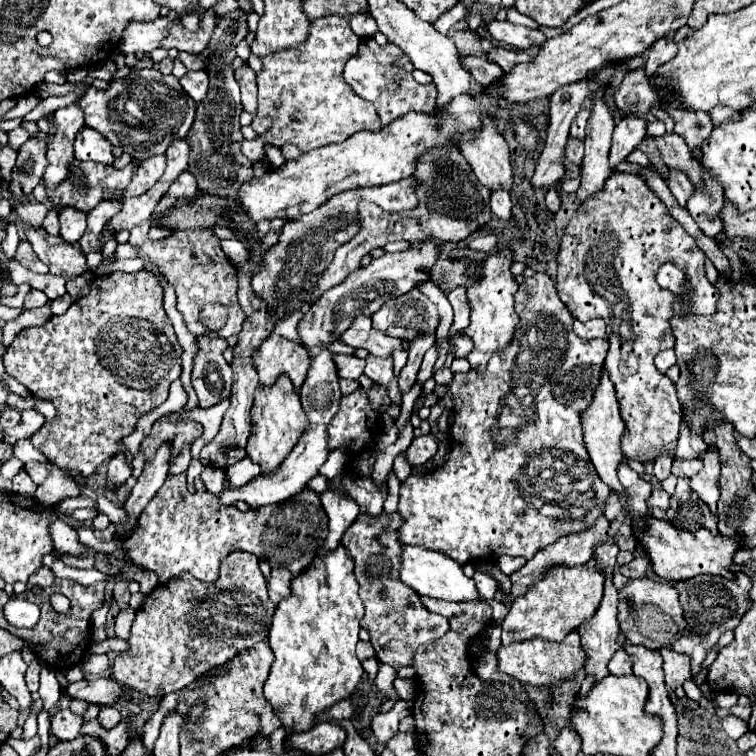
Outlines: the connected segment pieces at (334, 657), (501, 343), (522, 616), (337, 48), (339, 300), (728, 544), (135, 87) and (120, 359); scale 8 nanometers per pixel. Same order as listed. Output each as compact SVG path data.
M339 544L335 550L319 548L315 556L315 564L311 564L311 568L307 568L303 576L293 578L291 596L283 598L277 604L271 632L267 638L275 654L275 662L265 682L265 698L279 712L287 734L311 729L314 726L315 714L355 694L357 684L363 680L361 662L355 656L355 646L359 642L359 630L361 630L359 620L363 618L363 602L357 590L359 586L353 574L351 556L347 556L347 550Z
M497 248L479 266L479 270L477 270L479 282L467 288L471 322L465 330L461 330L461 334L469 336L473 340L473 350L469 352L467 360L479 372L483 372L483 368L487 366L493 352L503 350L503 348L507 348L507 344L511 344L513 334L515 334L515 324L519 324L519 316L515 314L515 308L513 308L513 294L517 292L519 284L515 282L513 274L509 270L511 264L513 264L511 248Z
M553 566L547 570L547 574L543 576L541 582L535 582L531 586L531 590L527 590L525 596L519 596L513 600L513 606L507 614L507 618L503 620L503 644L511 644L511 642L521 642L521 640L529 640L535 636L541 636L545 640L563 640L571 630L577 630L583 620L591 618L599 606L599 600L603 596L603 572L597 570L599 566Z
M325 16L311 22L311 36L307 36L307 42L297 44L295 48L273 52L271 56L261 58L263 68L257 72L257 86L259 86L259 108L257 116L269 116L271 128L263 134L259 134L255 140L243 140L241 152L251 160L253 172L256 178L262 177L267 172L265 164L265 146L277 146L283 148L286 144L294 144L301 148L301 152L309 152L315 148L321 148L325 144L337 144L353 136L361 130L377 132L381 128L379 116L375 112L375 106L363 98L359 98L351 86L343 80L343 66L345 62L355 56L359 48L361 38L349 28L349 20L343 16Z
M419 242L413 244L405 252L383 254L381 258L373 258L369 266L359 268L357 272L349 274L339 286L327 290L319 302L315 302L303 320L299 322L299 334L307 348L321 348L329 342L339 340L339 334L347 330L347 324L355 320L357 314L363 314L363 308L371 304L371 312L381 308L387 300L403 296L405 292L413 290L419 282L429 280L429 272L439 258L439 244L437 242Z
M651 516L651 520L647 522L647 532L633 532L633 536L647 552L653 572L669 582L687 580L699 574L715 574L725 578L733 576L729 568L733 566L733 554L739 548L737 538L727 538L721 534L713 536L709 530L695 530L695 532L679 530L671 522L659 520L655 516Z
M155 68L135 70L125 78L113 78L107 90L89 86L87 94L79 100L79 108L85 112L85 124L137 160L163 154L173 140L187 136L193 124L195 106L197 104L183 92L173 74L165 76Z
M141 270L141 272L135 272L135 274L113 272L113 274L109 274L109 276L97 276L97 278L91 282L91 292L89 292L87 296L79 298L77 302L73 302L65 314L53 316L45 326L29 328L29 330L19 332L19 334L15 336L15 340L9 344L9 348L7 348L5 356L3 356L3 364L5 364L5 372L7 372L9 376L13 376L15 380L19 380L35 398L51 400L53 406L55 406L55 410L57 410L57 416L55 416L51 422L45 424L47 428L43 428L41 432L37 432L35 436L31 436L33 446L35 446L39 452L43 452L43 454L47 456L47 460L51 460L55 466L67 470L67 472L73 474L75 478L79 478L79 476L81 476L81 478L87 478L87 476L91 476L107 458L115 456L117 452L127 452L127 454L129 454L129 450L121 444L121 440L123 440L125 436L129 436L129 434L135 430L137 420L139 420L145 412L153 410L155 406L159 406L159 404L163 404L163 402L167 400L167 392L169 392L171 382L173 382L175 378L179 378L179 374L181 374L181 346L179 346L179 342L177 342L177 338L175 338L173 326L171 326L171 322L169 322L165 310L163 310L163 288L159 286L157 278L155 278L151 272L147 272L147 270Z

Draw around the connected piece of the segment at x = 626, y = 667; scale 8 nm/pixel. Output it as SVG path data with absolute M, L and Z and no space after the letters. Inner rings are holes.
M619 648L619 650L615 652L615 656L611 658L609 672L611 672L611 674L615 674L615 676L633 674L633 670L631 670L631 658L627 656L627 652L623 652L623 648Z

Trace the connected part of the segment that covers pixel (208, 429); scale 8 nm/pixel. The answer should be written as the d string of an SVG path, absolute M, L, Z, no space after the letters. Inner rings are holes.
M229 398L223 400L219 406L211 406L211 408L207 408L207 410L203 410L203 408L193 408L193 410L187 410L187 412L173 412L173 414L169 414L167 418L169 418L171 422L175 422L175 420L193 420L193 422L199 422L199 424L203 426L203 434L201 434L201 436L195 440L195 444L191 446L191 456L193 456L193 458L199 458L201 448L203 448L205 444L209 444L209 442L215 438L215 434L219 432L219 424L221 424L223 414L227 412L227 408L229 408Z

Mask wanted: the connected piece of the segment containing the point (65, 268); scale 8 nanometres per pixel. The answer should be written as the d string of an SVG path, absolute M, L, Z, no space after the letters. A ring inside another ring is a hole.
M27 226L27 242L33 246L33 252L39 256L43 264L49 266L51 274L63 276L65 280L77 278L89 272L87 260L79 246L65 244L59 236L49 236L43 228L29 228Z

